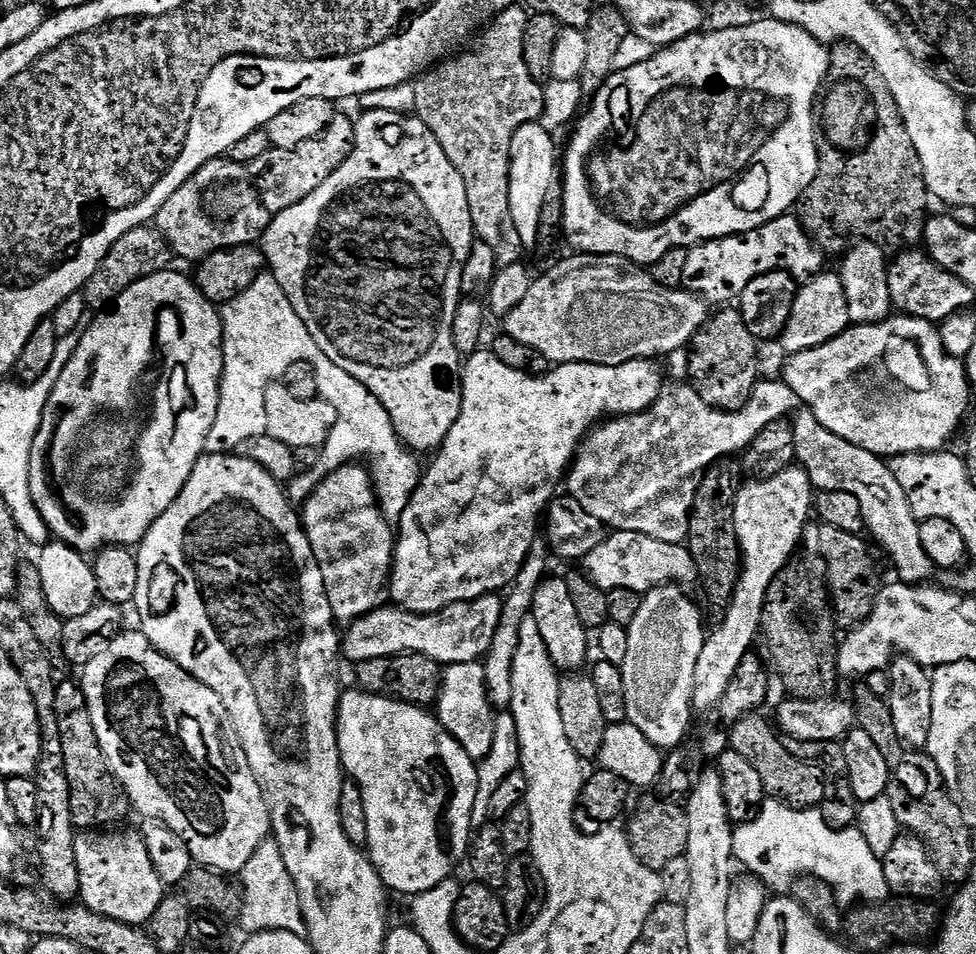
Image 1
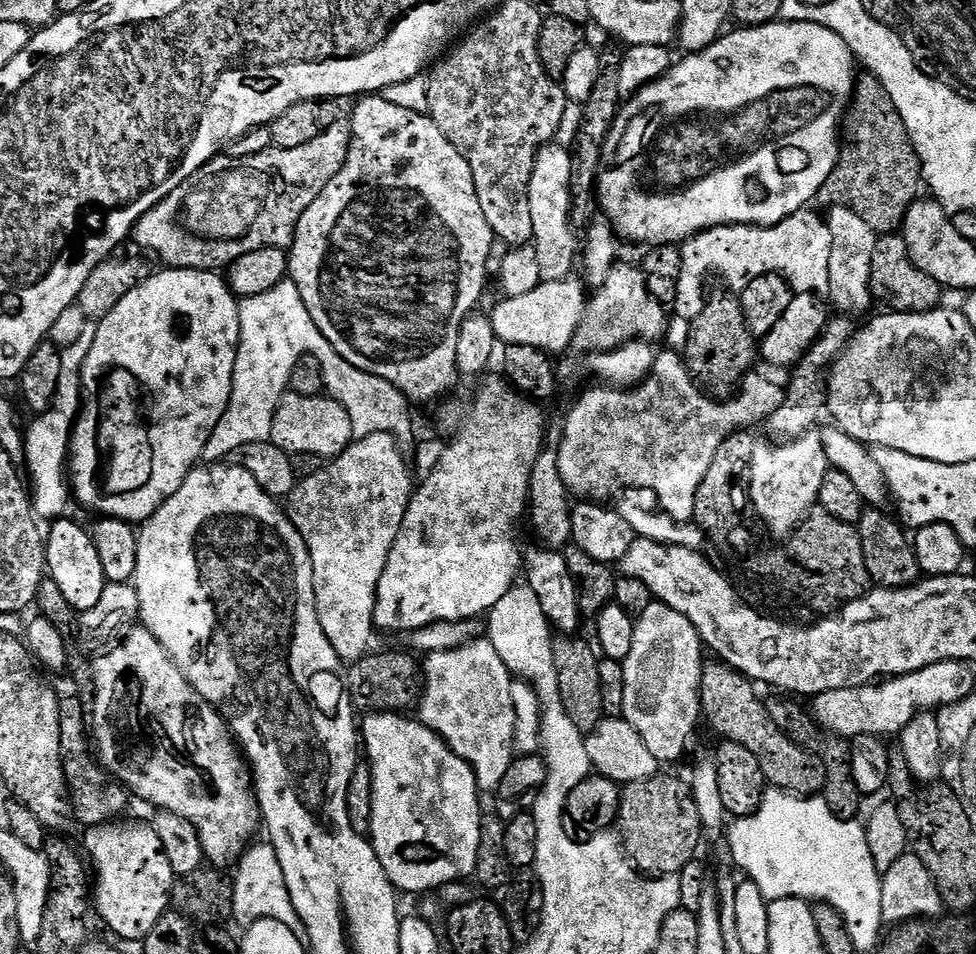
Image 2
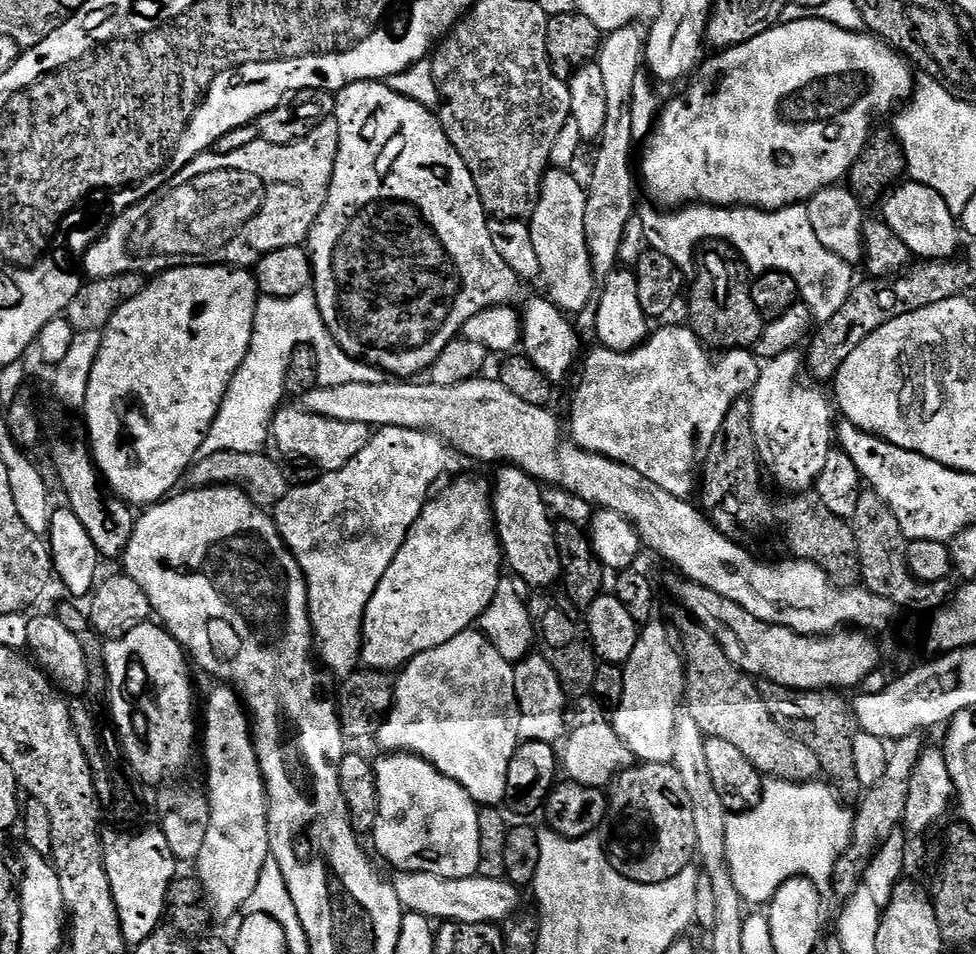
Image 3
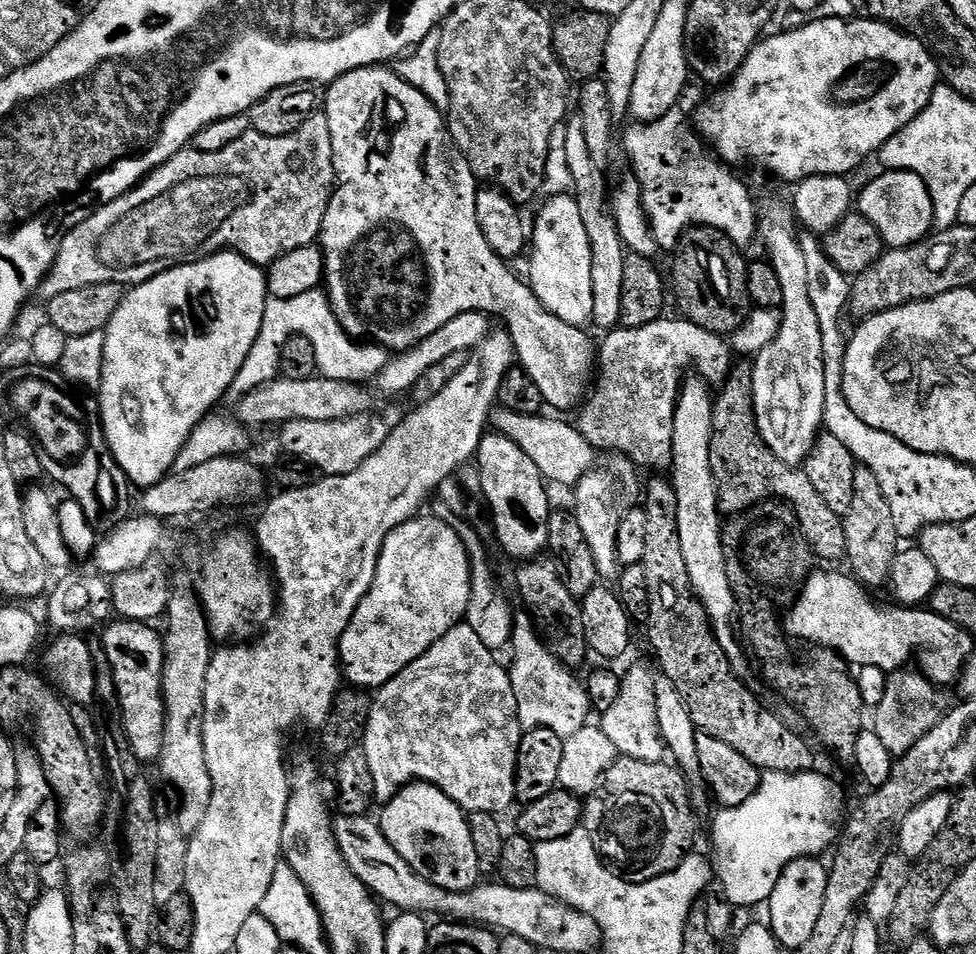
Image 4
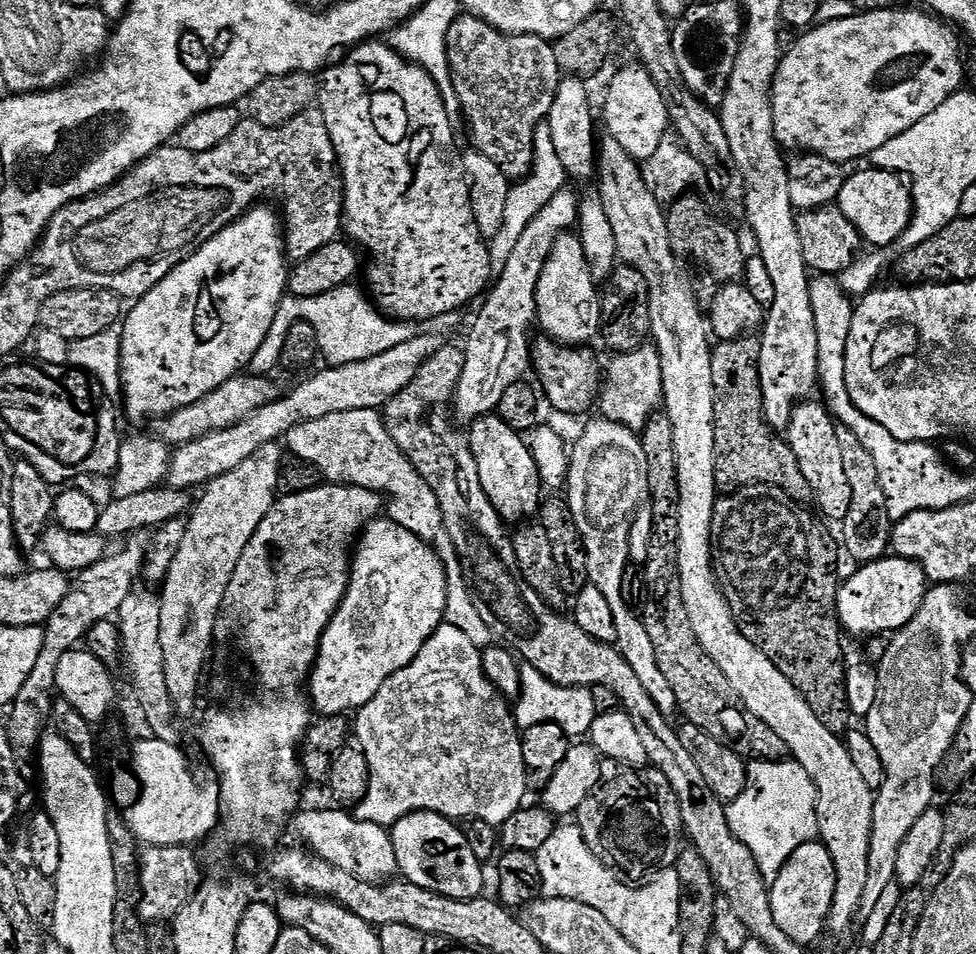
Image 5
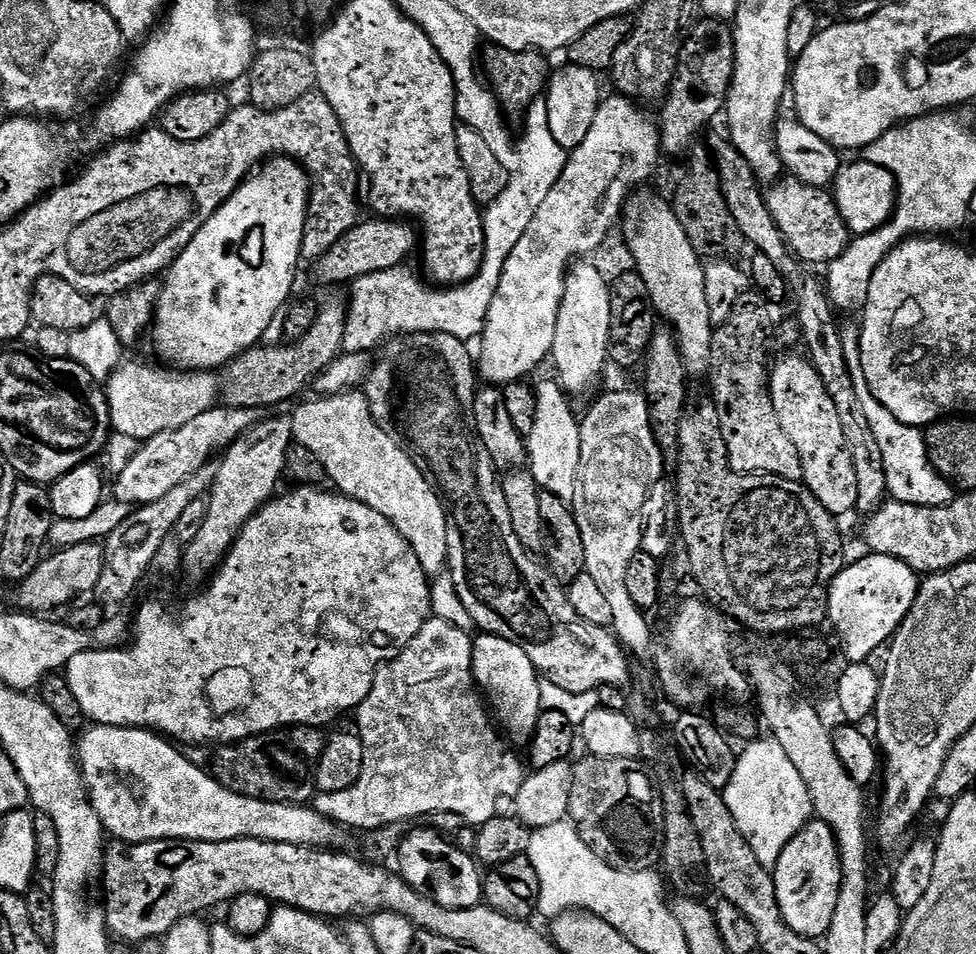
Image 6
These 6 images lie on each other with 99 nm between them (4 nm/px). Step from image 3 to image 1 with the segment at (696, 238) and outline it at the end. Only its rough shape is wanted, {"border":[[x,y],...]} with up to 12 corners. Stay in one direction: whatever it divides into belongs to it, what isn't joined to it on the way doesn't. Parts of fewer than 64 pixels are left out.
{"border":[[792,214],[758,233],[699,245],[699,288],[724,306],[758,276],[820,274]]}

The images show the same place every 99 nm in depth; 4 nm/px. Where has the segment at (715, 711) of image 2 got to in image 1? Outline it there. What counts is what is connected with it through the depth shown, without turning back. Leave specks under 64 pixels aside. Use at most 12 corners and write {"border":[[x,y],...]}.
{"border":[[762,714],[731,729],[773,797],[816,808],[828,776],[799,760]]}

